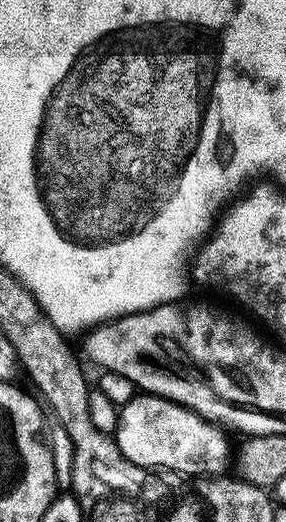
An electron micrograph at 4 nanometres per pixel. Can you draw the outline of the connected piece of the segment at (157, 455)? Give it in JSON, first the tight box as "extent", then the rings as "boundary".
{"extent":[113,395,229,478],"boundary":[[[136,395],[134,400],[122,405],[119,427],[113,439],[125,454],[128,464],[136,464],[144,470],[168,468],[171,472],[188,472],[191,478],[203,478],[208,474],[219,474],[229,464],[229,448],[224,429],[202,416],[182,408],[164,396]]]}

